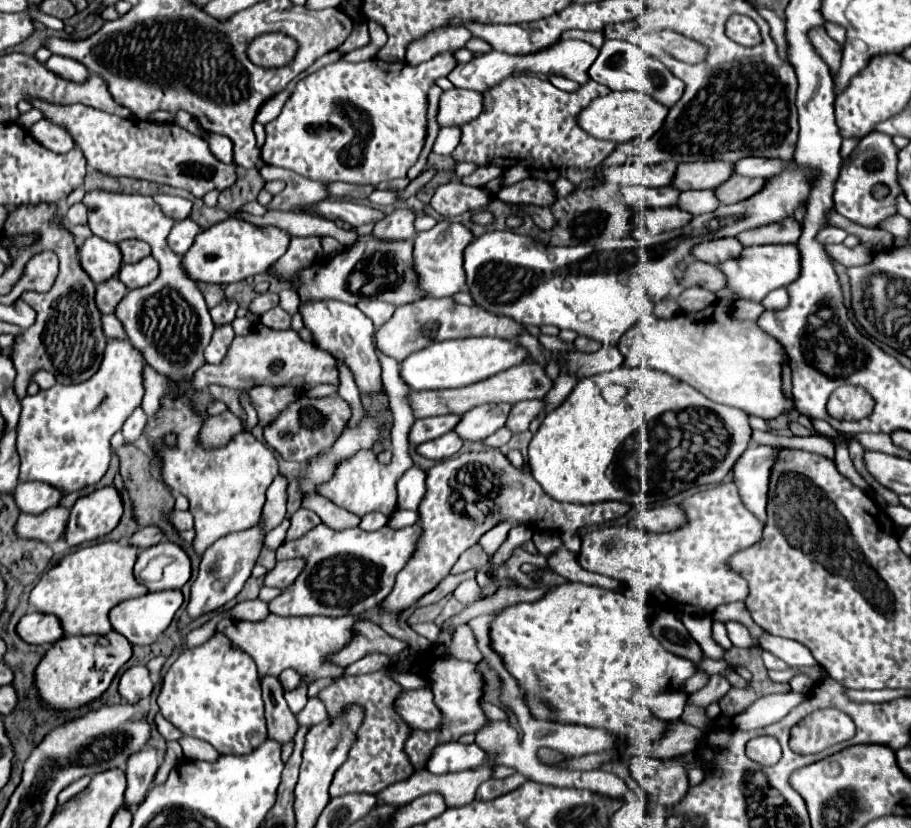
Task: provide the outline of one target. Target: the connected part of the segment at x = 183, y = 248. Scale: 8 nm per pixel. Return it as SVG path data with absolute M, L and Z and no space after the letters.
M183 220L183 222L177 222L175 226L173 226L173 230L171 230L171 234L167 236L167 244L169 244L169 248L177 254L177 256L183 256L189 248L191 248L191 244L193 244L193 240L195 240L195 236L201 232L201 228L199 228L199 224L195 224L193 220Z

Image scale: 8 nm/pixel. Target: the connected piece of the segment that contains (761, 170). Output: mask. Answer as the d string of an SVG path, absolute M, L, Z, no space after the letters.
M741 158L735 162L735 174L741 176L775 176L783 170L783 160L771 158Z

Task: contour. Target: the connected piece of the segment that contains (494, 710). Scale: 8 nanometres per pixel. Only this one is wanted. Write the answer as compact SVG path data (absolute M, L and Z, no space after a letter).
M481 701L481 707L486 714L486 716L491 720L507 720L508 715L503 709L498 706L495 706L491 703Z

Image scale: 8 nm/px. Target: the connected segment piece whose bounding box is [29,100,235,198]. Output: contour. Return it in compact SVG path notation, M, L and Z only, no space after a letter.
M29 100L33 108L43 112L43 118L63 126L83 152L87 164L97 172L109 176L129 176L139 180L151 180L191 192L195 198L203 198L211 190L223 192L235 182L235 166L221 164L209 150L207 142L177 124L153 124L145 120L119 118L85 104L43 104L43 100Z

